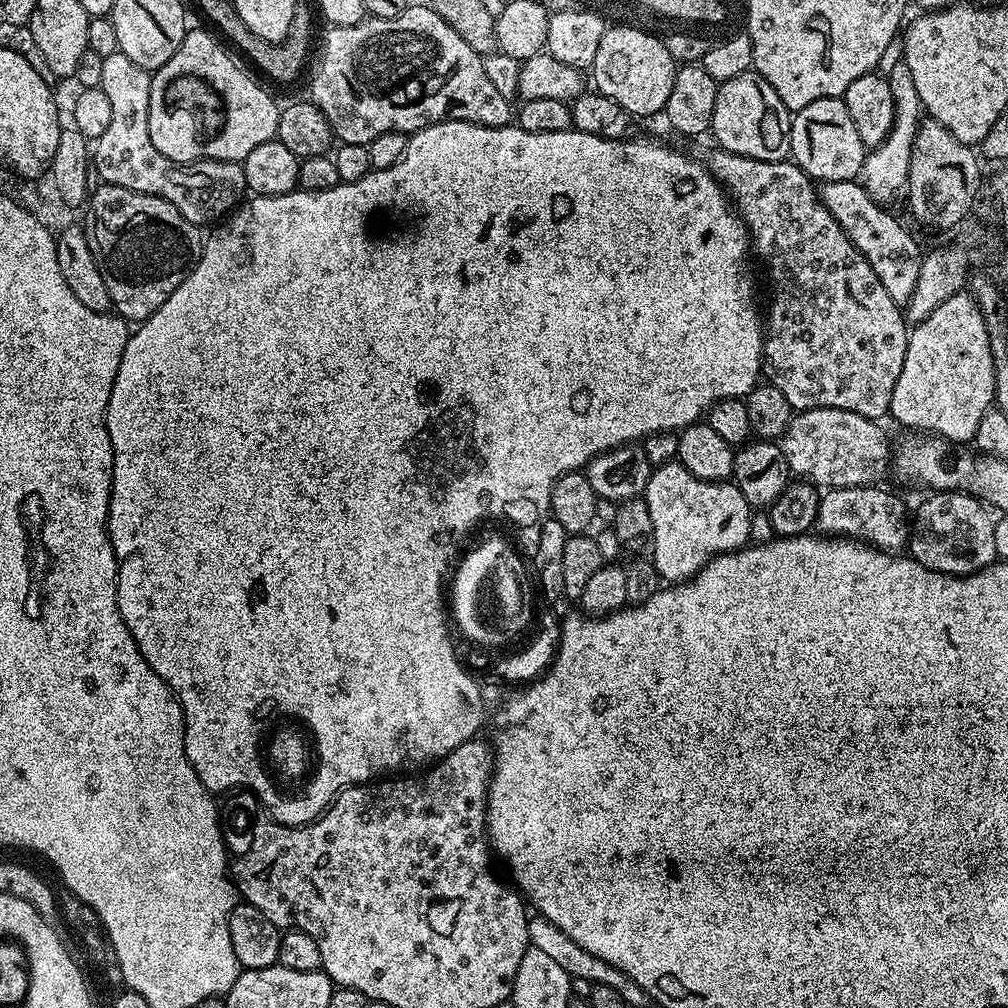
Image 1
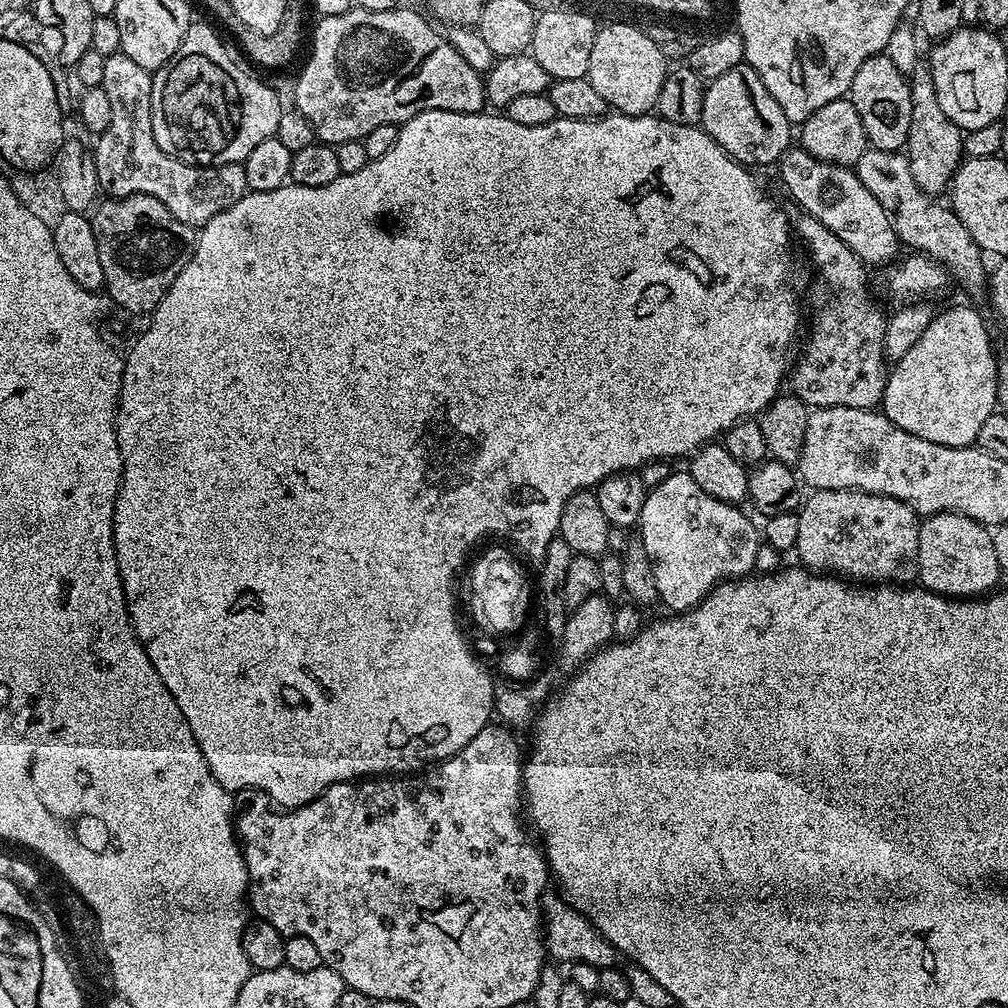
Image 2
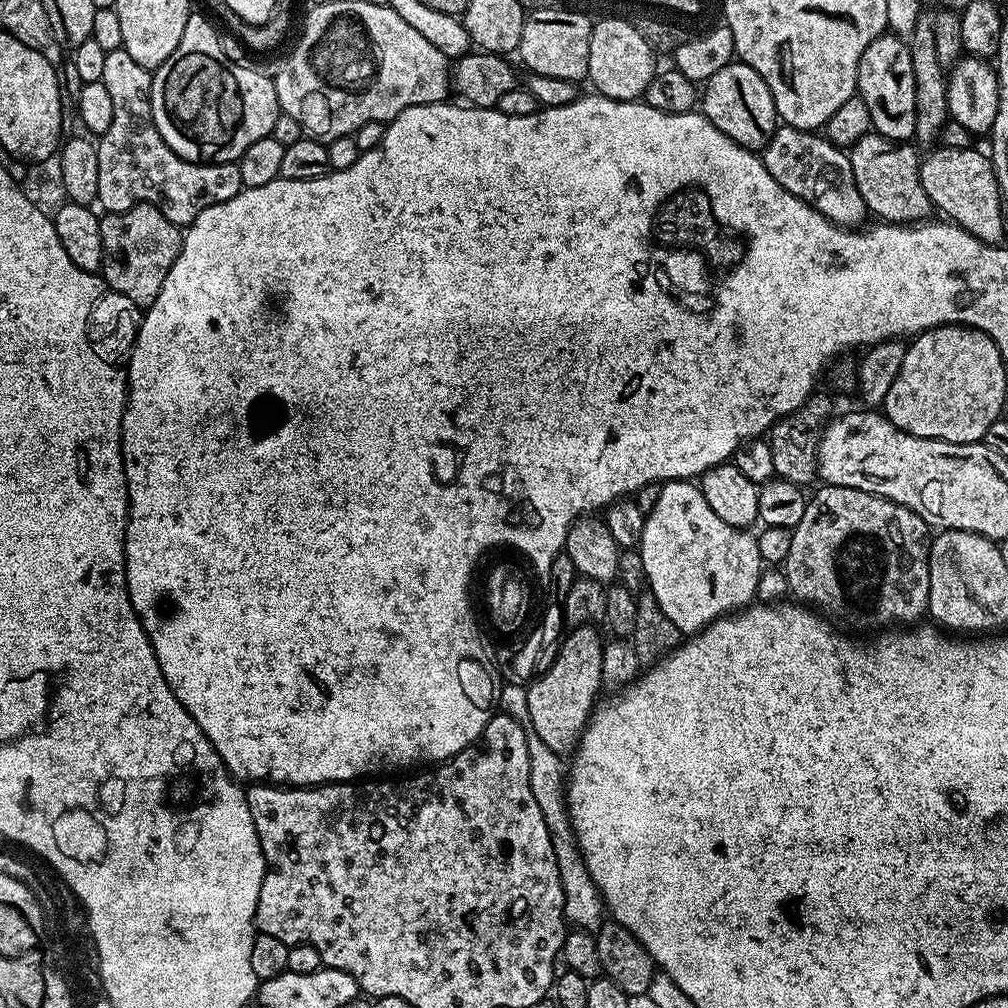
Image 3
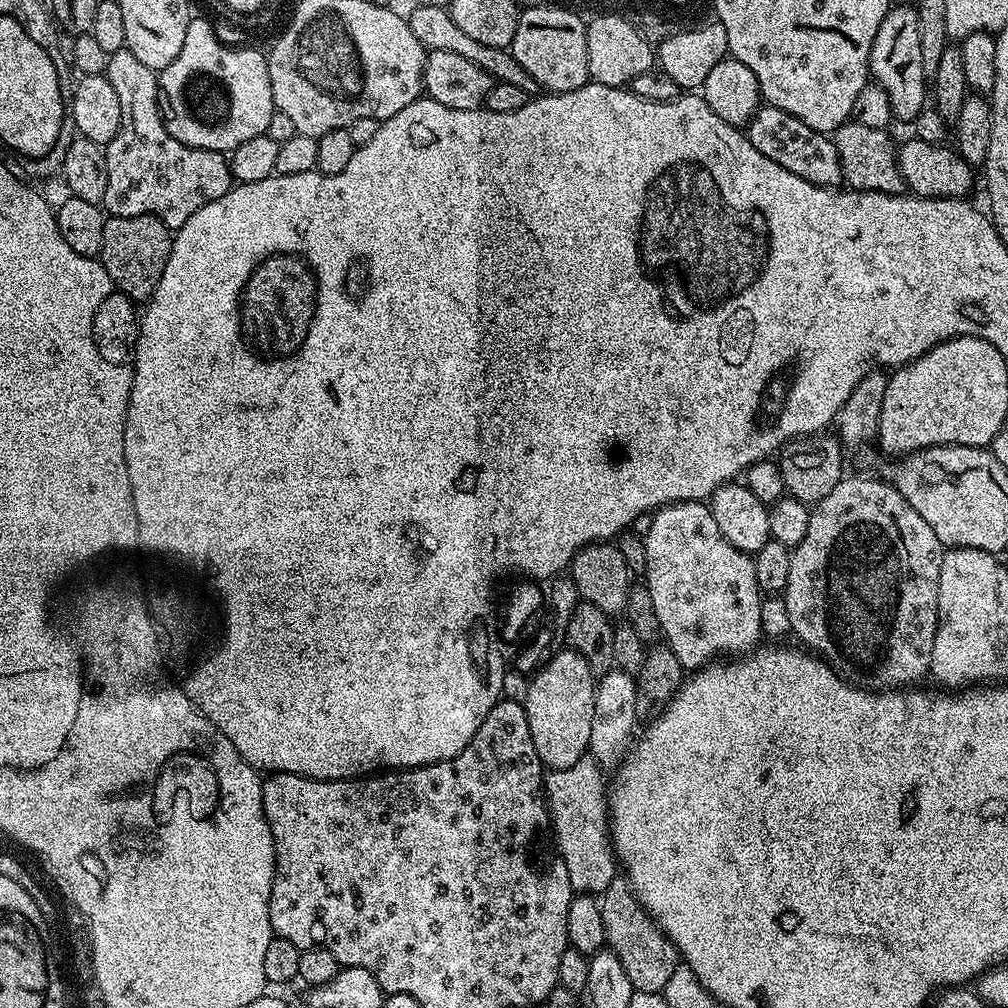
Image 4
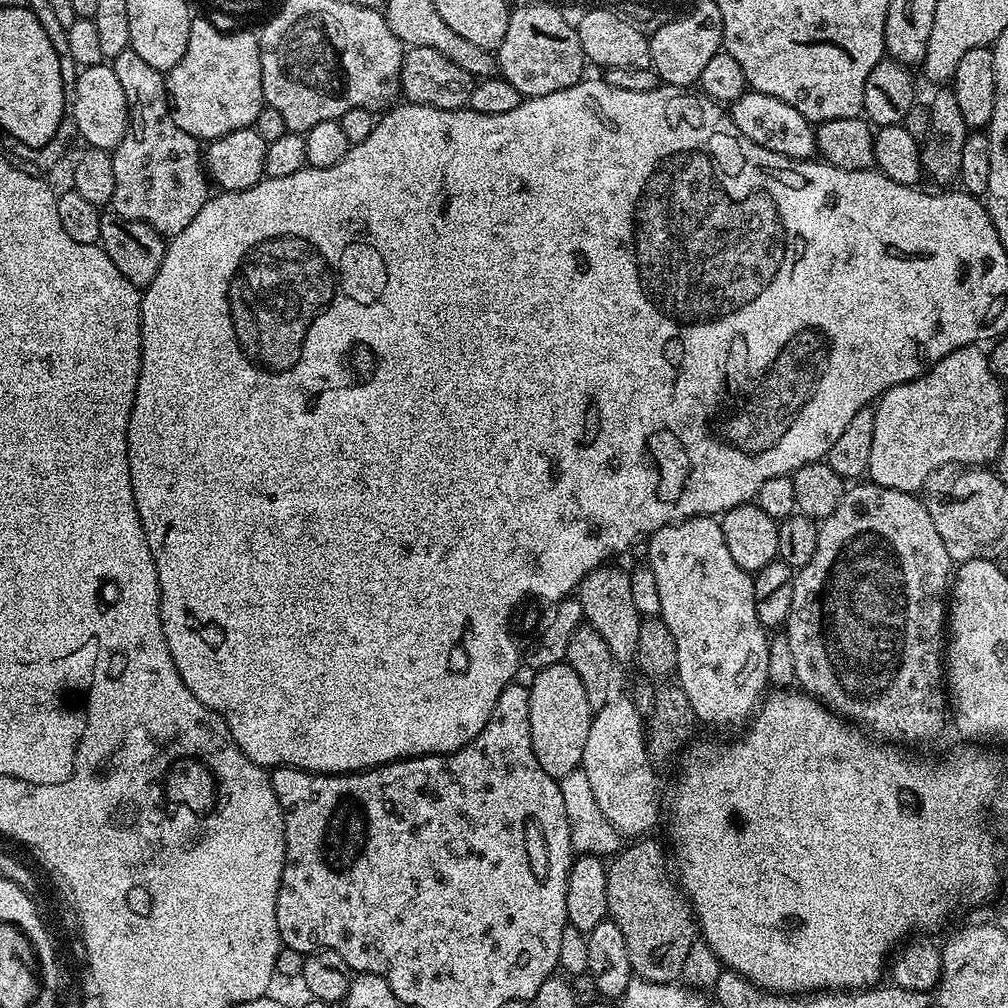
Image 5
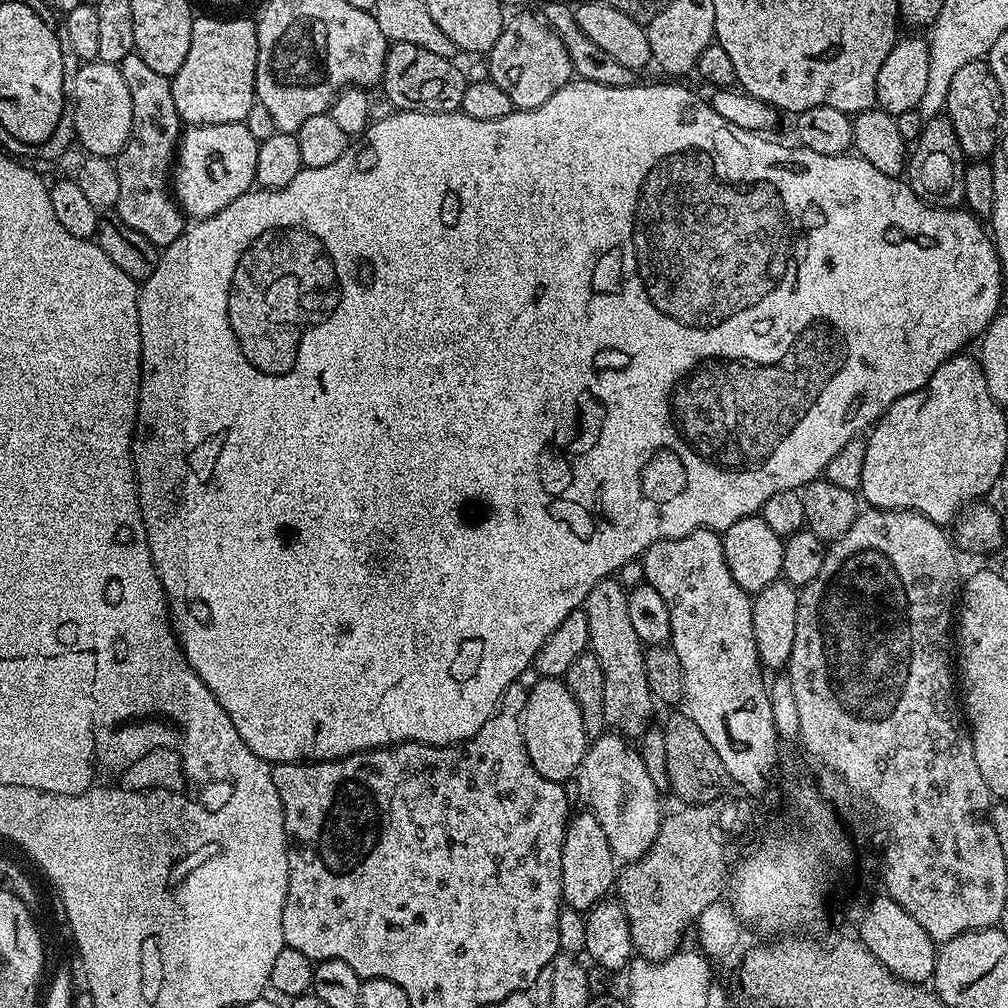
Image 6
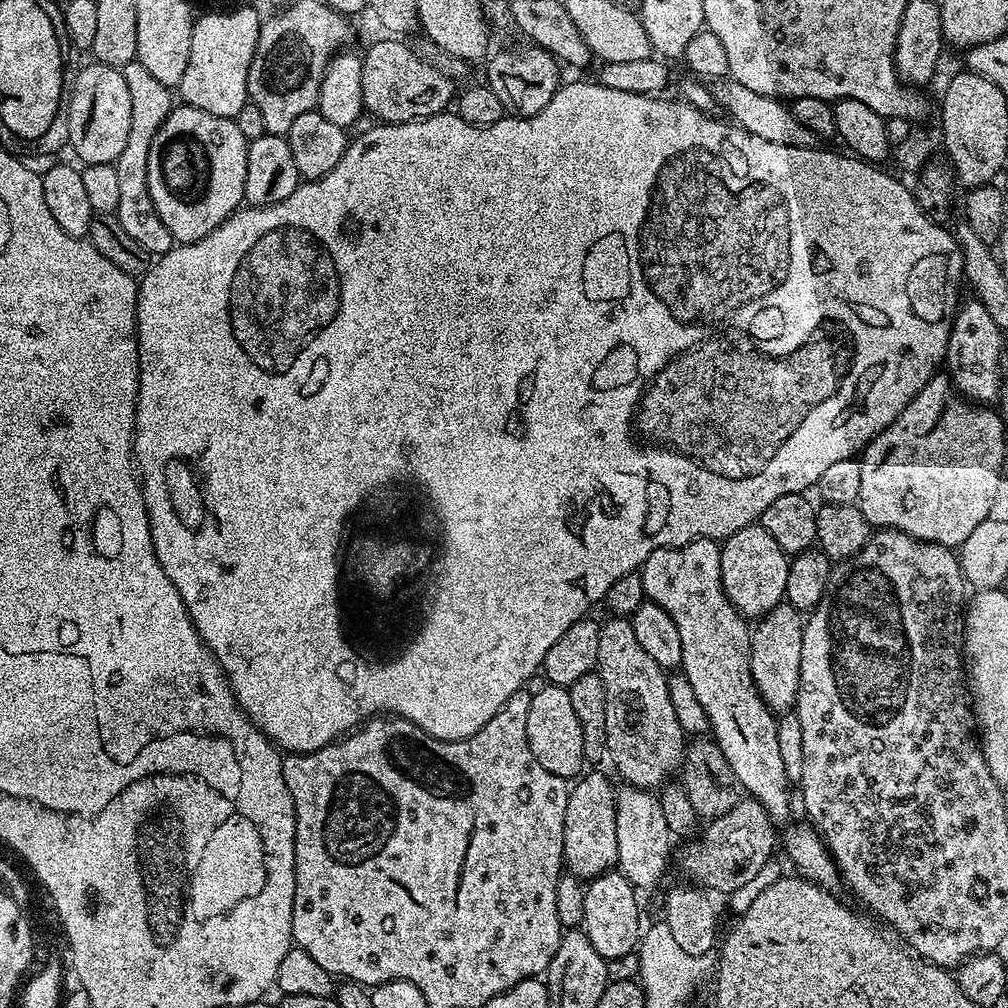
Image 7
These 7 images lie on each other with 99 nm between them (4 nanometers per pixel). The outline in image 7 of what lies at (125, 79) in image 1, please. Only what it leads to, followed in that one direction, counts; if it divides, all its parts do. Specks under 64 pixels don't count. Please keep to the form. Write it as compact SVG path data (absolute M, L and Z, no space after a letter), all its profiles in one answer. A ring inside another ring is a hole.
M132 60L120 69L122 78L126 78L126 87L130 90L130 134L126 137L126 146L122 149L122 154L118 154L115 166L118 170L118 182L120 183L120 197L118 198L118 210L114 215L118 222L122 222L125 230L132 235L146 250L149 257L159 258L165 256L174 246L174 241L170 230L162 226L162 218L154 210L154 202L150 198L148 189L148 155L150 146L154 142L154 134L166 122L166 118L174 107L173 89L162 86L158 78L153 78L146 71L146 66Z

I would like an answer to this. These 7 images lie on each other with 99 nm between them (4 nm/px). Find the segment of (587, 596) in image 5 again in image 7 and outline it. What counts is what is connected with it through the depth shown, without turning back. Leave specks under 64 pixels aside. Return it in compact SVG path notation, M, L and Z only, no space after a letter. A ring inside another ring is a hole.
M608 618L600 624L600 637L598 638L598 662L595 671L599 672L602 678L602 686L606 686L606 753L607 759L612 759L612 764L616 767L618 775L624 779L625 785L633 788L643 788L645 790L656 790L661 786L669 783L673 779L672 776L681 771L684 763L684 749L686 747L686 734L682 730L682 726L678 726L678 717L674 714L674 705L670 700L670 690L668 689L668 679L665 669L658 666L658 662L654 662L654 658L650 658L650 654L646 654L646 650L642 650L642 646L638 643L638 638L634 634L634 626L631 619L628 618Z

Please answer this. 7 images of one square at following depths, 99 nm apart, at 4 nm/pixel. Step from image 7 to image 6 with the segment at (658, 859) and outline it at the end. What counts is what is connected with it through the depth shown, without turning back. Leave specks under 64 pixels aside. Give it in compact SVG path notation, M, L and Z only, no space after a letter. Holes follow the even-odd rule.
M605 731L589 743L582 765L582 777L588 783L588 800L592 803L590 811L601 823L610 850L620 862L637 860L650 850L654 838L658 838L662 819L661 789L654 786L654 778L650 778L639 751L628 744L631 743L615 731Z

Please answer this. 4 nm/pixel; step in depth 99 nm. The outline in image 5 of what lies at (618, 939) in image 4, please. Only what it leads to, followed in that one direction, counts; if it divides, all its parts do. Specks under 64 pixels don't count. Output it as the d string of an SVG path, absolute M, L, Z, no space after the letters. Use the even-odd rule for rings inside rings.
M640 838L629 846L621 847L607 865L606 906L607 919L612 920L622 930L622 939L626 941L626 954L630 954L630 966L641 980L670 984L683 977L683 966L690 953L691 944L698 940L698 925L692 914L692 906L678 891L670 868L664 865L664 856L660 853L660 844L652 838Z

